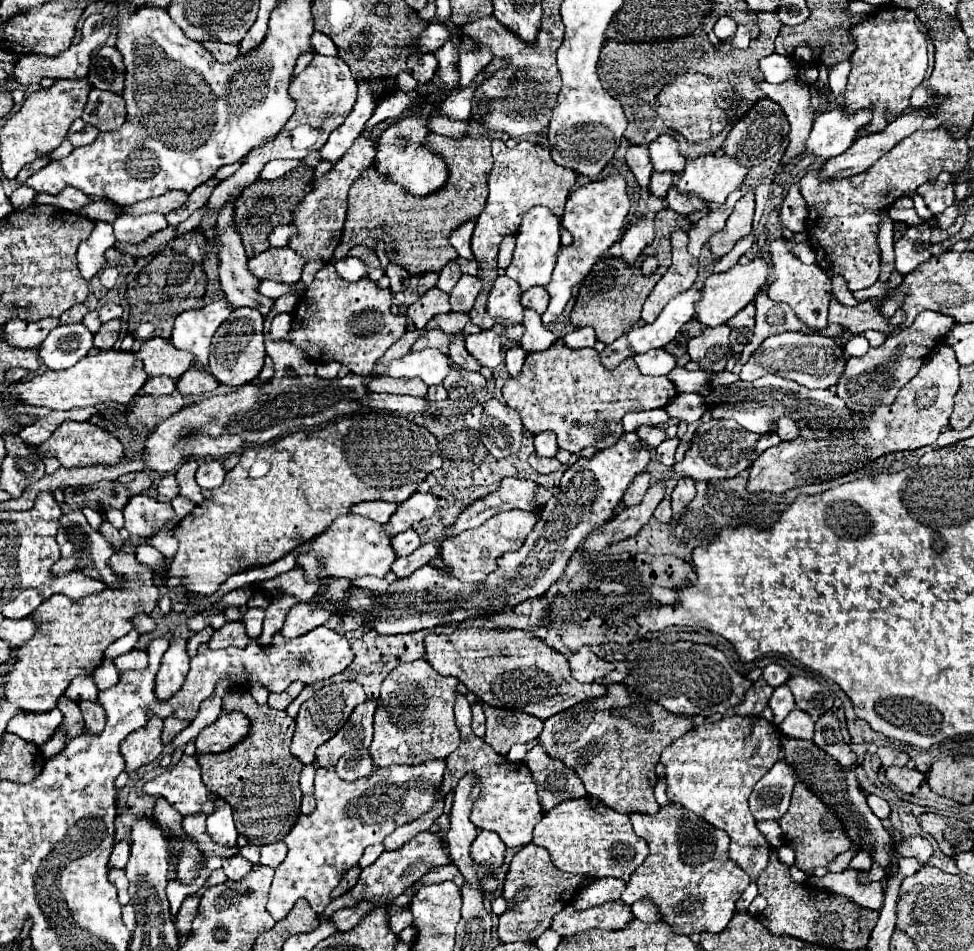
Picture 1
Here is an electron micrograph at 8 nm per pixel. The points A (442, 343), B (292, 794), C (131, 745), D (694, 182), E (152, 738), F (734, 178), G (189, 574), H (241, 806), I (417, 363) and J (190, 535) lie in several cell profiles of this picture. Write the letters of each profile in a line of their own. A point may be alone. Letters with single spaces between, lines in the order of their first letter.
A
B H
C E
D F
G J
I

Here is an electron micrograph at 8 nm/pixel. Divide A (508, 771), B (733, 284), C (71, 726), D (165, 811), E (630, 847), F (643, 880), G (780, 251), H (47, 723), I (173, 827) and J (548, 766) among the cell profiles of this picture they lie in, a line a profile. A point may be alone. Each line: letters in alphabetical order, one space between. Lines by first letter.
A
B
C
D I
E
F
G
H
J

